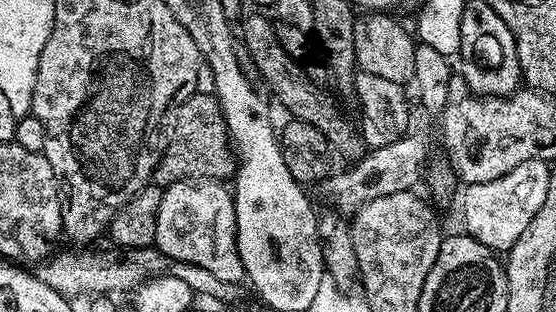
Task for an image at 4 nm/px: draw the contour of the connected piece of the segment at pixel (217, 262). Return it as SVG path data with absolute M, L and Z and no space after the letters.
M180 179L164 190L154 246L171 259L202 265L221 281L242 284L243 262L235 244L235 200L218 179Z

